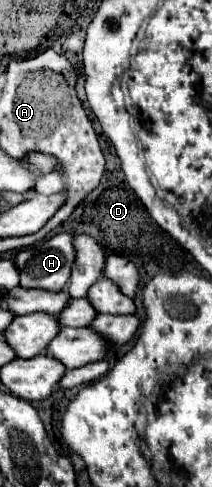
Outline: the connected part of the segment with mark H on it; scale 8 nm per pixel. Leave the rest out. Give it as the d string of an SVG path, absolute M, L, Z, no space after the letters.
M58 233L48 241L16 255L20 287L60 291L66 287L76 261L74 233Z

